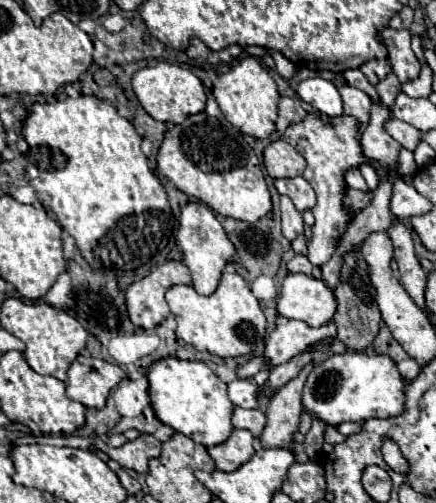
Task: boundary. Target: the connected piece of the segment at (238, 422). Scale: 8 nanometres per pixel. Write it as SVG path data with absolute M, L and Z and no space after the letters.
M237 407L233 411L231 423L233 423L235 429L247 429L255 439L259 439L261 433L263 433L263 427L265 427L265 415L259 409Z

